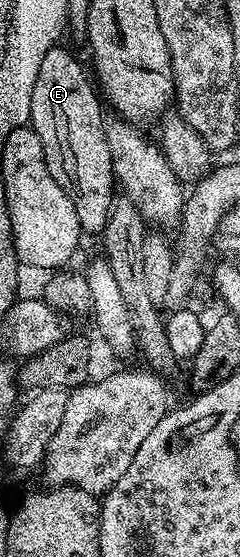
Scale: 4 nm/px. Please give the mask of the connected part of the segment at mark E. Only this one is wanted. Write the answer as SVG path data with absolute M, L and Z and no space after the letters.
M50 48L44 54L44 62L40 62L36 86L32 86L29 127L36 130L40 146L44 146L48 174L56 178L60 190L64 190L76 210L79 229L83 233L102 234L116 197L116 181L106 137L107 121L102 120L102 104L94 93L95 81L91 80L68 49Z

